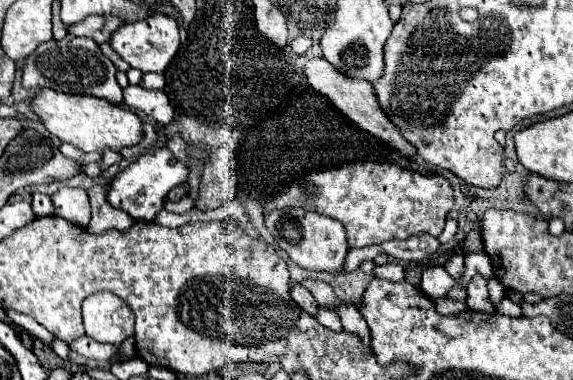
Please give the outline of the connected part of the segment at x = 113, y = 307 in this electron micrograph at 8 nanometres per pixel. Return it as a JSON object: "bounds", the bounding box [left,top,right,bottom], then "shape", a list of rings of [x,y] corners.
{"bounds":[82,293,134,343],"shape":[[[94,293],[82,303],[86,335],[100,343],[122,343],[134,333],[132,309],[114,293]]]}

